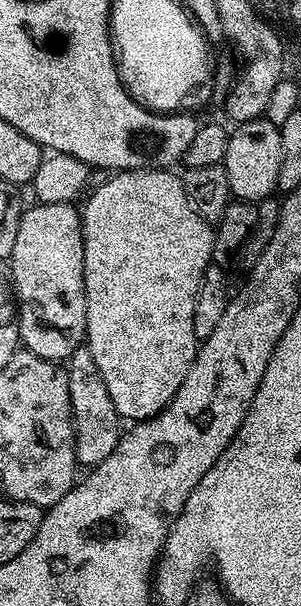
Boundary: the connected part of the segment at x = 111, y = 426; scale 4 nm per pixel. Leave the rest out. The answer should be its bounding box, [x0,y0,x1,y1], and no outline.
[66,345,122,468]

